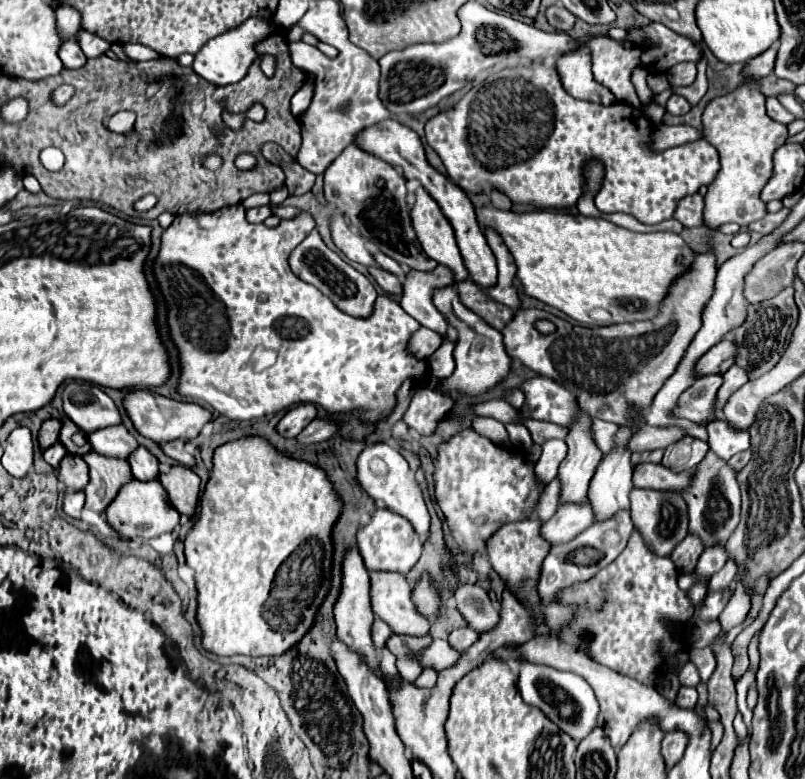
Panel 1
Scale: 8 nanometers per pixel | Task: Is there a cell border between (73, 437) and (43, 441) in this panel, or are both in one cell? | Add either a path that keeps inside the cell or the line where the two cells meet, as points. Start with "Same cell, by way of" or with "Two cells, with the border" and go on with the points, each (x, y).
Two cells, with the border (58, 442), (59, 432), (62, 428), (61, 420)

